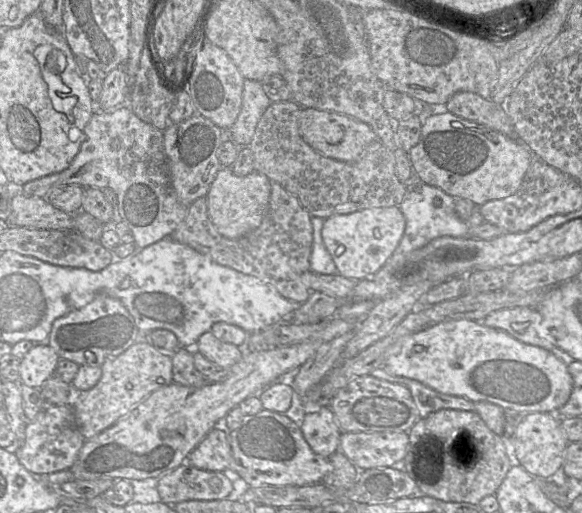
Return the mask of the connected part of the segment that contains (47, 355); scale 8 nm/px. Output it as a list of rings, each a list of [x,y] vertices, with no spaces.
[[[36,344],[21,359],[20,382],[40,388],[45,380],[55,374],[60,357],[48,344]]]

